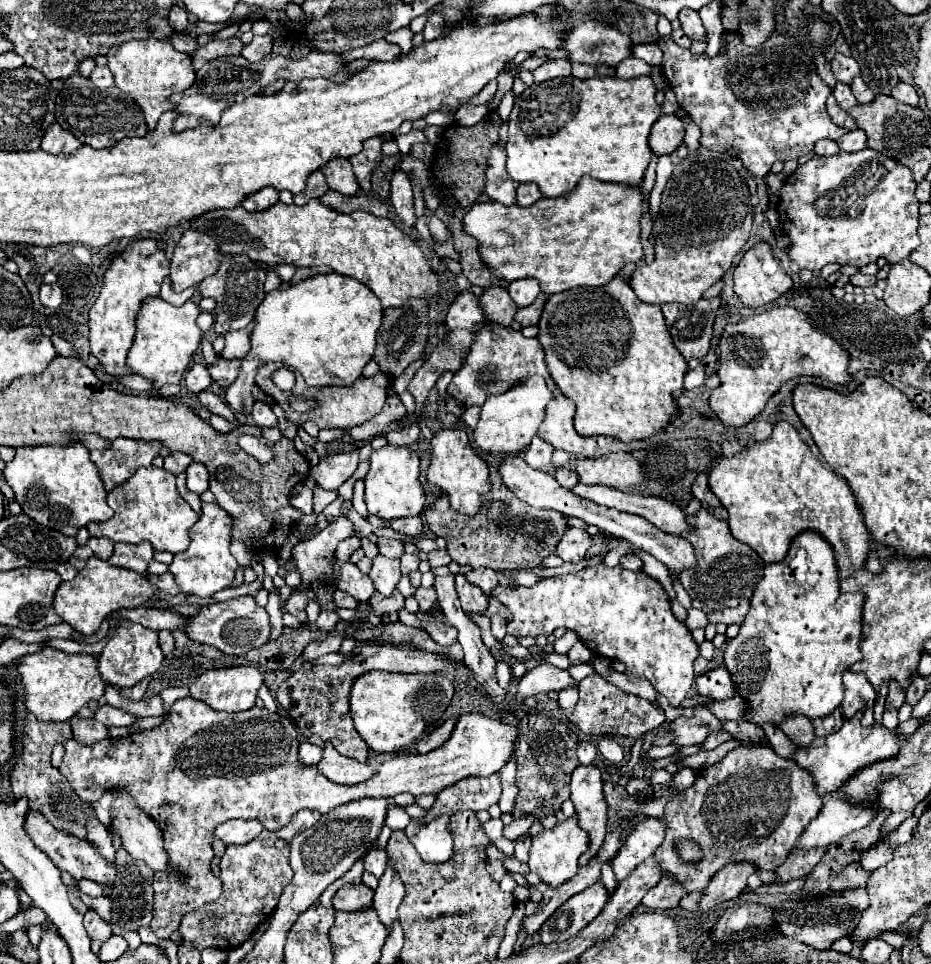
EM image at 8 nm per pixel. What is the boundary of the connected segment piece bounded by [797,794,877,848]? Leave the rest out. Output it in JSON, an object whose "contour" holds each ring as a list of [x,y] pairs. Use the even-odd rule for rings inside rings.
{"contour":[[[831,794],[825,800],[827,804],[823,804],[819,816],[811,820],[803,830],[803,836],[799,836],[799,848],[827,848],[847,834],[867,826],[877,814],[875,808],[851,804],[837,794]]]}

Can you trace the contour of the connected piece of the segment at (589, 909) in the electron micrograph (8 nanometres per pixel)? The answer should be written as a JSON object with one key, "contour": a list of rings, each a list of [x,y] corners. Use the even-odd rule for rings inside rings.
{"contour":[[[595,882],[593,886],[585,888],[583,892],[571,896],[547,922],[541,926],[541,942],[563,942],[583,930],[595,916],[605,908],[609,900],[609,892],[603,882]]]}

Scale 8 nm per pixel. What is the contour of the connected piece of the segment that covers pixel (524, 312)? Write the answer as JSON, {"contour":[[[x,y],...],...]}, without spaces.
{"contour":[[[539,294],[537,300],[525,308],[519,308],[515,312],[515,322],[519,322],[521,326],[531,326],[531,324],[537,324],[539,322],[539,316],[541,316],[541,310],[543,310],[543,304],[547,300],[547,294]]]}

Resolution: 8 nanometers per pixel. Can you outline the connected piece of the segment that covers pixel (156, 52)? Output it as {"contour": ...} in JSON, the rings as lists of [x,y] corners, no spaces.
{"contour":[[[131,40],[127,44],[117,44],[107,52],[109,70],[115,76],[115,86],[131,96],[139,108],[143,108],[143,116],[147,128],[153,130],[159,116],[173,106],[165,100],[175,92],[183,92],[193,84],[195,70],[191,68],[189,54],[177,52],[169,40]]]}

